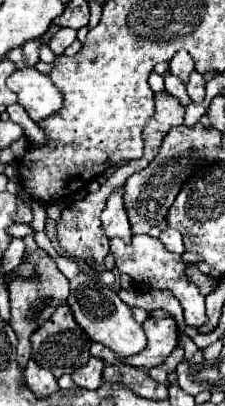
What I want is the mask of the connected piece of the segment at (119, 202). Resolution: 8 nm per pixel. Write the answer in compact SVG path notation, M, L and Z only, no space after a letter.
M121 186L119 192L113 192L105 204L105 210L101 214L101 222L103 222L103 230L107 234L107 238L121 238L125 244L131 242L131 226L129 226L129 218L125 216L125 204L123 204L123 192L125 188Z

